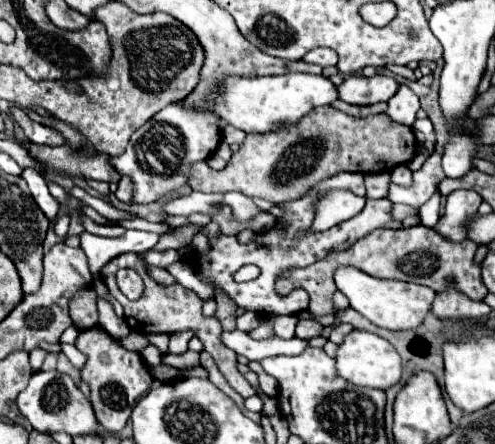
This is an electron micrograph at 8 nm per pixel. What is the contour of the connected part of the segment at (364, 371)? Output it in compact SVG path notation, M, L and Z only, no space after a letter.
M353 330L337 350L337 374L361 388L387 390L401 380L401 358L397 350L377 334Z

